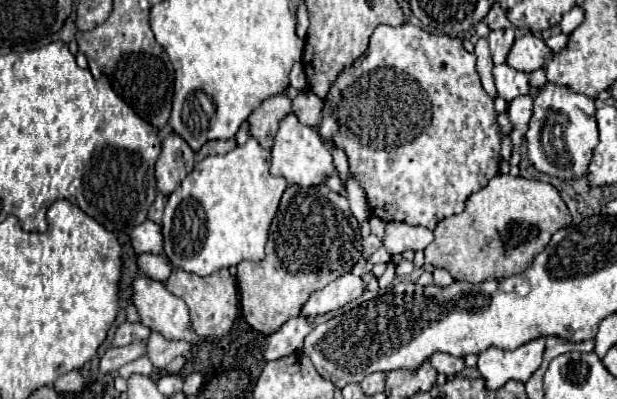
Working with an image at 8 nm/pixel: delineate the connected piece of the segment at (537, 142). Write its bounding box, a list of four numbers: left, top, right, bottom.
[526,83,598,179]

